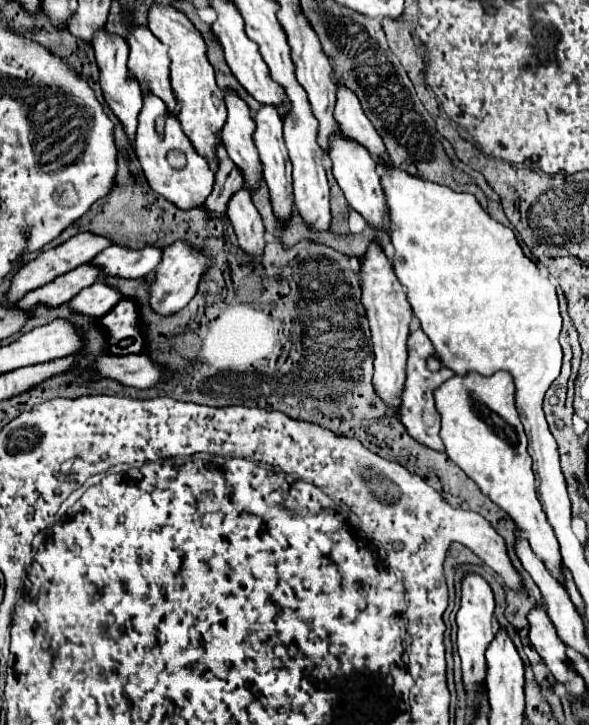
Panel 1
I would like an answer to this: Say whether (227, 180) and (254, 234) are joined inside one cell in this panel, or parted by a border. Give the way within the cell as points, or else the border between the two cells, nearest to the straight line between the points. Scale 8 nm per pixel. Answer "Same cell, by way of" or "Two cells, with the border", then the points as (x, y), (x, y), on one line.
Two cells, with the border (225, 217), (227, 211), (227, 202), (230, 200), (230, 197), (232, 197), (232, 195), (234, 195), (236, 191), (239, 191), (241, 188), (243, 188)

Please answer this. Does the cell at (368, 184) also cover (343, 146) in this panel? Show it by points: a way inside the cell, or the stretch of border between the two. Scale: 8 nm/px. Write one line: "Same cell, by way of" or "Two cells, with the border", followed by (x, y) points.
Same cell, by way of (356, 165)

